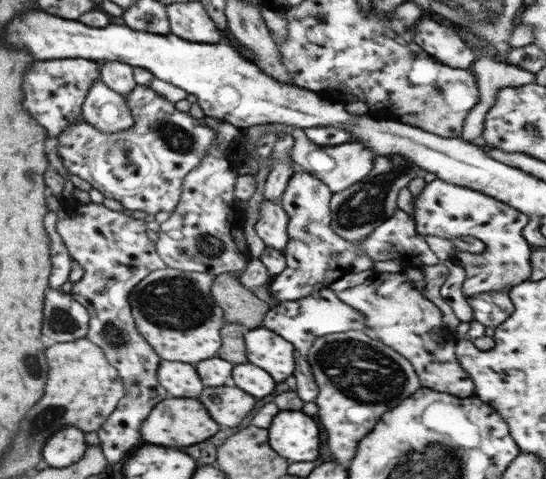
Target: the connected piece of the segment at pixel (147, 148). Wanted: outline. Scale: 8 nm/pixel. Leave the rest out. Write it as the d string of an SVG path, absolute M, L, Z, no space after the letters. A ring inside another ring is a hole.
M137 84L126 95L125 102L135 120L132 128L103 133L81 116L77 122L69 124L53 144L57 146L62 164L68 172L89 182L93 189L99 190L106 198L118 200L128 210L142 210L154 215L172 212L180 200L184 177L202 162L211 146L217 148L217 132L204 119L193 119L190 113L177 110L174 103L156 94L149 86Z

